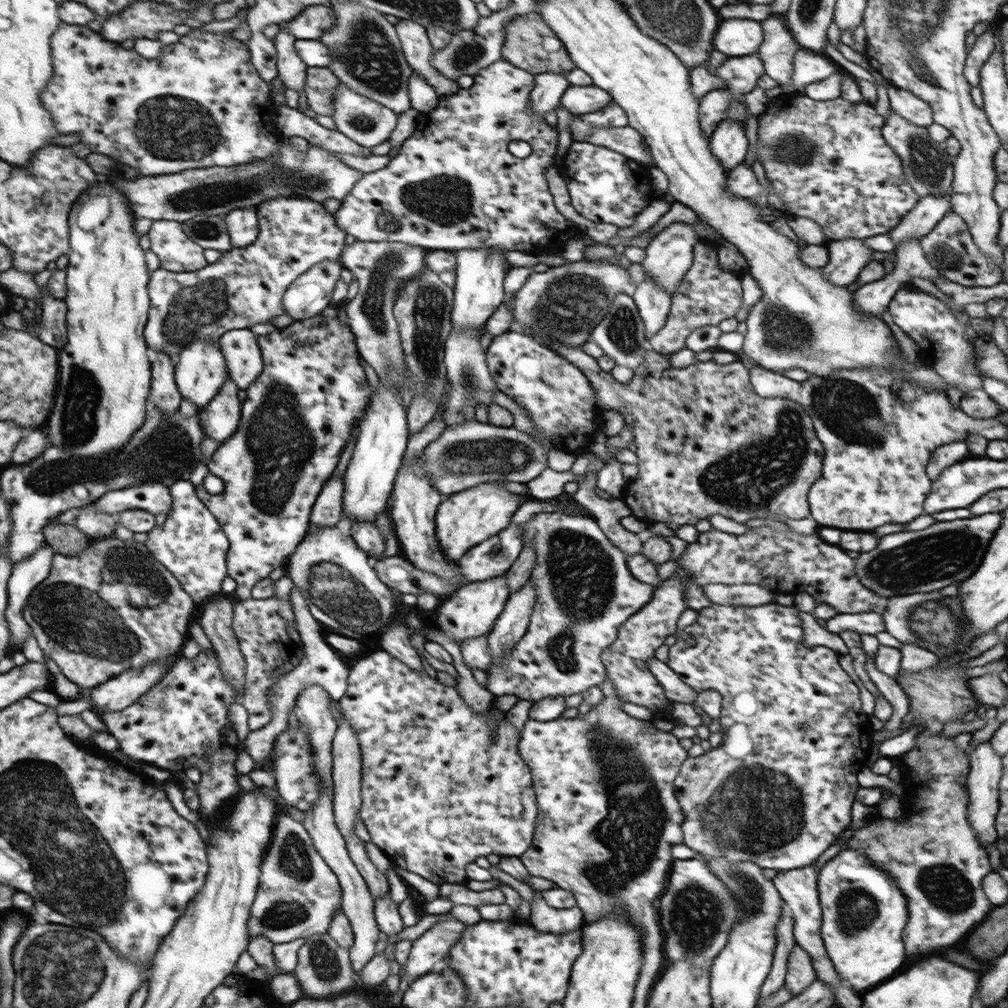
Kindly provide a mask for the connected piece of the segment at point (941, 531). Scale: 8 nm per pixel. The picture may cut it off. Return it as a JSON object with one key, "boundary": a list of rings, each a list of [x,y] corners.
{"boundary":[[[989,513],[968,519],[935,522],[924,530],[887,534],[879,540],[874,550],[860,553],[855,558],[856,576],[866,588],[886,599],[940,591],[974,574],[1000,524],[1002,514]]]}

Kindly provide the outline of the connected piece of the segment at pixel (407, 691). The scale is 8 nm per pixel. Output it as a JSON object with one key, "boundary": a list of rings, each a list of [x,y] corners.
{"boundary":[[[365,649],[364,652],[358,655],[354,667],[349,672],[346,692],[338,701],[343,716],[356,733],[357,743],[361,750],[362,804],[359,817],[364,821],[367,831],[370,833],[371,842],[386,853],[393,867],[404,868],[404,871],[422,876],[422,878],[438,885],[438,887],[444,884],[465,884],[468,881],[465,872],[468,864],[477,861],[483,862],[484,858],[490,854],[498,855],[500,858],[503,856],[519,858],[524,855],[528,848],[532,847],[535,822],[539,810],[530,769],[519,753],[518,745],[522,730],[517,730],[513,724],[502,718],[498,721],[498,729],[494,733],[490,733],[487,716],[492,711],[494,703],[485,713],[478,715],[462,699],[456,687],[442,685],[437,679],[434,681],[425,671],[412,670],[382,649],[371,651]]]}

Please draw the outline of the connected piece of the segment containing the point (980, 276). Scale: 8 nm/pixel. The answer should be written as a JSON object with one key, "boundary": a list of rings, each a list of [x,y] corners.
{"boundary":[[[948,211],[943,219],[920,240],[928,262],[944,278],[958,282],[962,286],[994,286],[1003,280],[1003,269],[998,263],[983,255],[978,245],[973,241],[966,221],[954,211]]]}

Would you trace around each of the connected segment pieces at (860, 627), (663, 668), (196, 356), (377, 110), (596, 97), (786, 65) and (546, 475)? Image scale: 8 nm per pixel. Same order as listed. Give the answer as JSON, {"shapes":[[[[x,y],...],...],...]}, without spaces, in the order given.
{"shapes":[[[[861,612],[858,614],[838,613],[834,618],[826,621],[825,628],[828,632],[839,634],[843,630],[853,630],[858,634],[878,634],[886,630],[882,614],[872,612]]],[[[653,658],[646,664],[648,664],[650,672],[653,672],[660,681],[670,701],[693,703],[696,700],[697,692],[688,686],[666,663]]],[[[199,338],[189,346],[185,346],[176,360],[175,378],[181,399],[194,403],[199,411],[206,408],[219,395],[230,378],[226,357],[223,355],[218,341],[212,342]]],[[[341,82],[341,85],[337,86],[337,90],[335,90],[331,117],[336,123],[338,132],[345,134],[360,146],[374,147],[389,140],[392,131],[396,128],[398,114],[386,106],[382,106],[379,102],[354,92]]],[[[593,84],[585,87],[570,85],[562,95],[561,106],[576,116],[596,112],[610,101],[609,92]]],[[[770,15],[762,21],[764,40],[756,54],[763,62],[765,73],[782,86],[792,78],[795,52],[800,49],[782,15]]],[[[546,467],[536,478],[527,482],[529,496],[533,500],[547,502],[551,498],[556,498],[564,494],[564,484],[579,480],[579,476],[568,472],[556,472],[550,467]]]]}

